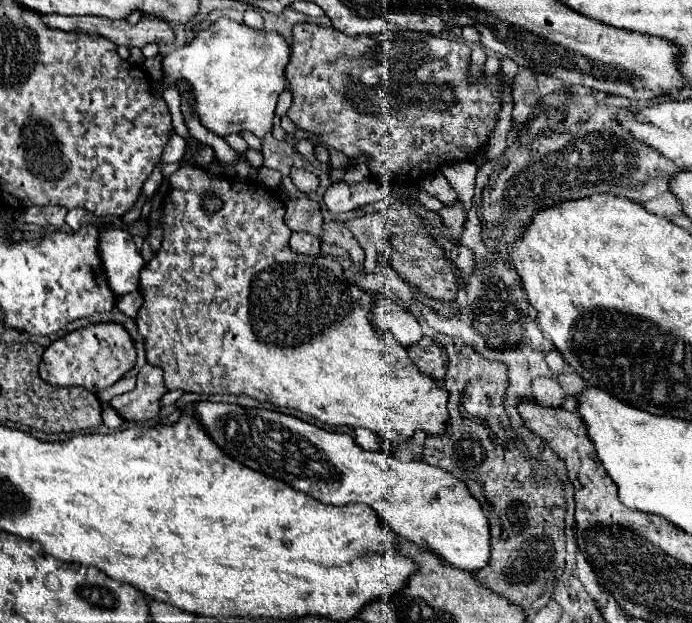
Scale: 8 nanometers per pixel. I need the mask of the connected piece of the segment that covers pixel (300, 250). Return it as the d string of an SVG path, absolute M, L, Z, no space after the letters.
M292 233L290 237L290 249L298 255L306 255L306 257L316 257L320 251L320 241L316 241L316 237L308 235L308 233Z

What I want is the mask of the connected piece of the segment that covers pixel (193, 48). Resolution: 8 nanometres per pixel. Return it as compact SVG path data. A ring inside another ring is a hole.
M220 17L210 29L200 31L194 41L166 55L162 72L164 81L190 81L196 113L206 129L220 137L250 131L262 140L272 129L278 95L286 89L284 67L288 59L290 47L278 33L254 31L228 17Z

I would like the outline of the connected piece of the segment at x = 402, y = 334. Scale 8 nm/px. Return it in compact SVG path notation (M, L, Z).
M378 299L372 307L372 323L378 327L380 333L390 333L400 345L416 345L422 337L422 329L414 315L402 309L392 299Z

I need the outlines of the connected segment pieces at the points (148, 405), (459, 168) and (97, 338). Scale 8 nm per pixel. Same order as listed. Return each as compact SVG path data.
M146 363L136 377L134 391L114 397L110 405L120 413L122 419L140 423L158 415L162 393L166 393L166 389L162 385L160 369Z
M456 161L442 167L444 177L458 193L458 201L464 205L464 211L468 213L472 207L472 193L474 193L474 177L476 177L478 165L472 161Z
M102 323L68 333L66 337L54 341L42 355L40 377L50 385L84 387L88 391L100 393L114 385L126 371L130 371L134 363L136 349L124 327L116 323Z

